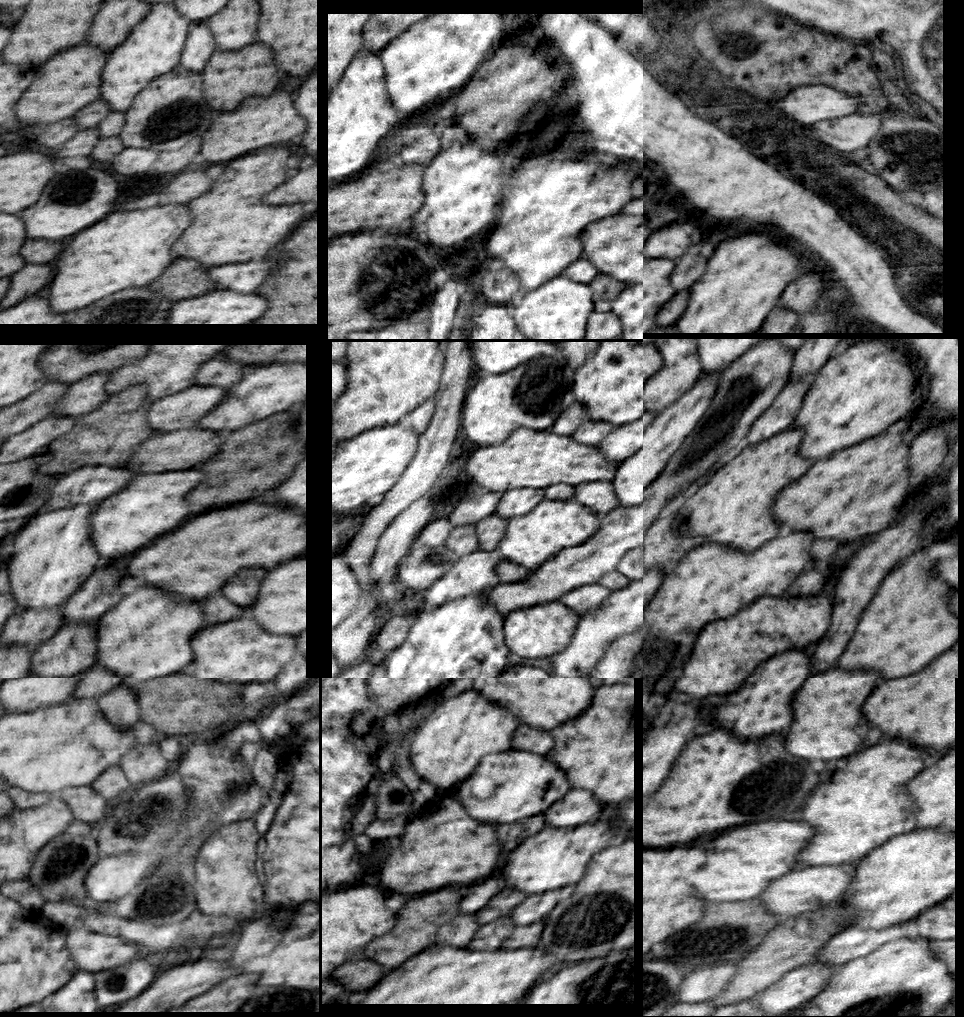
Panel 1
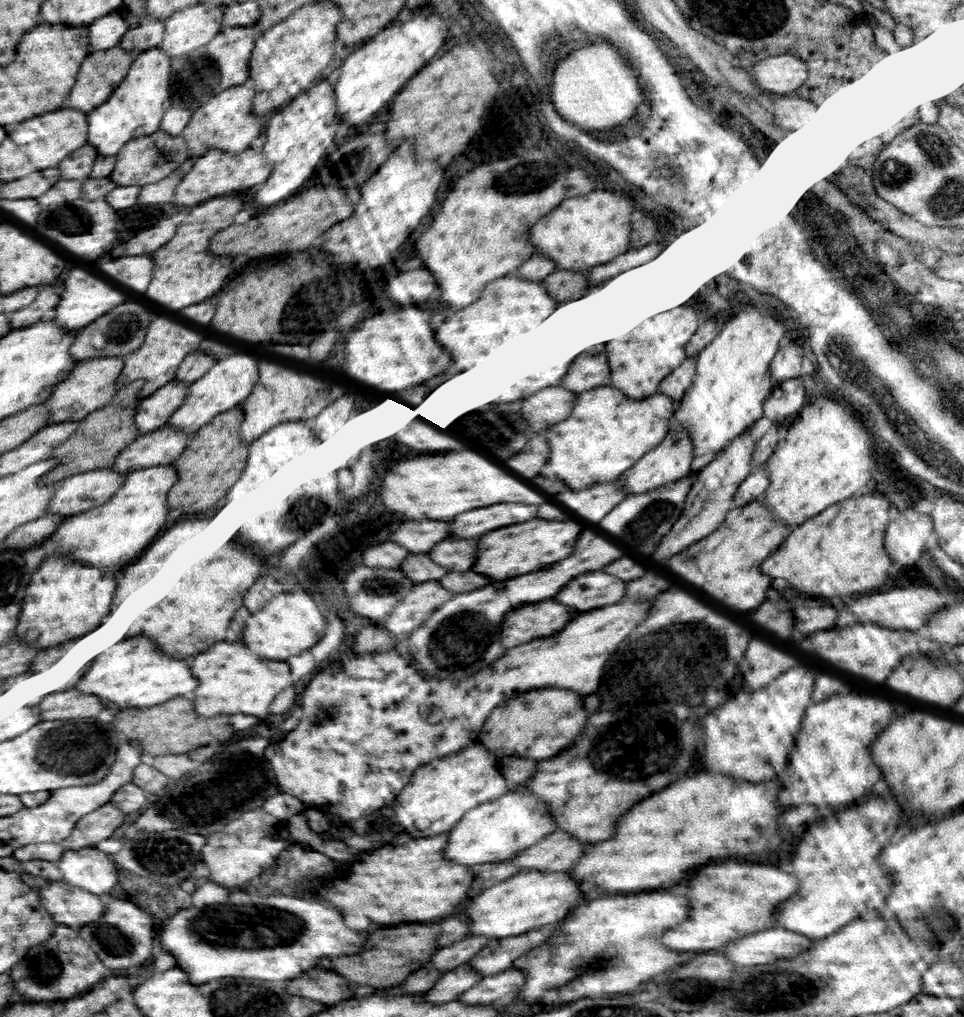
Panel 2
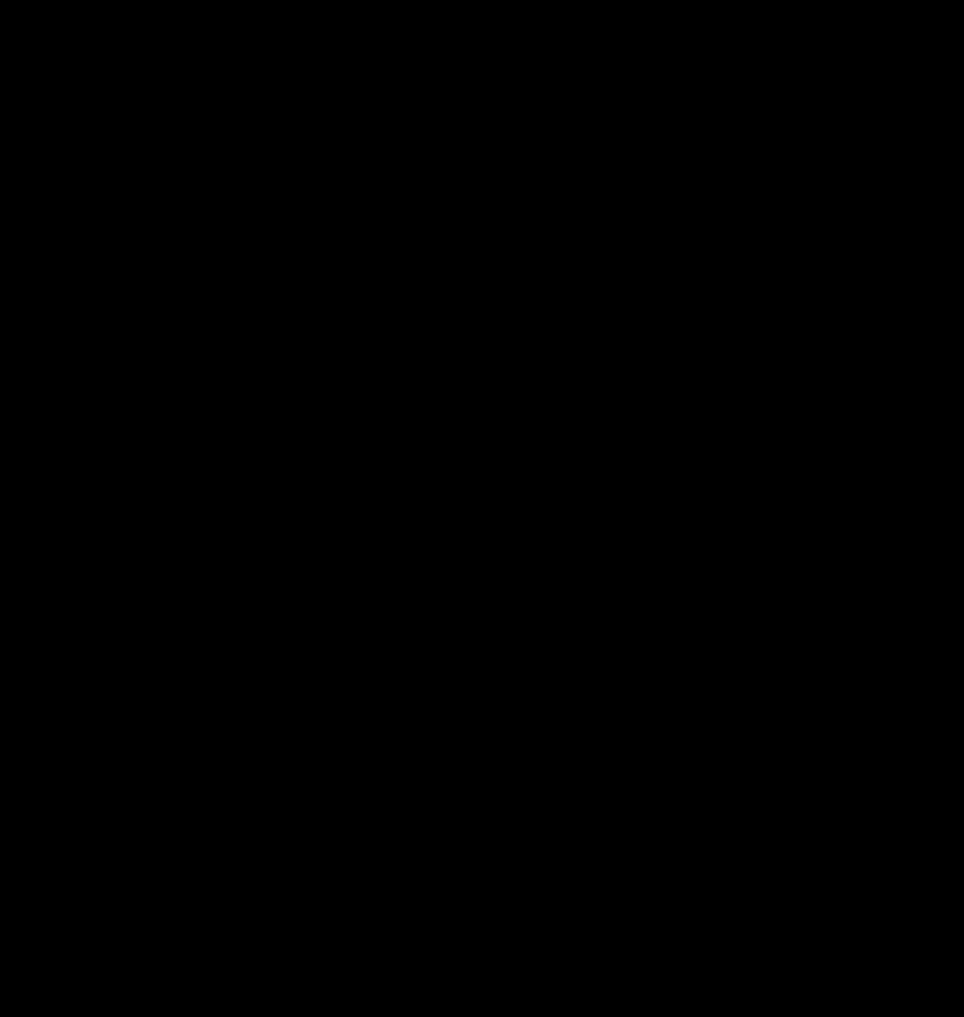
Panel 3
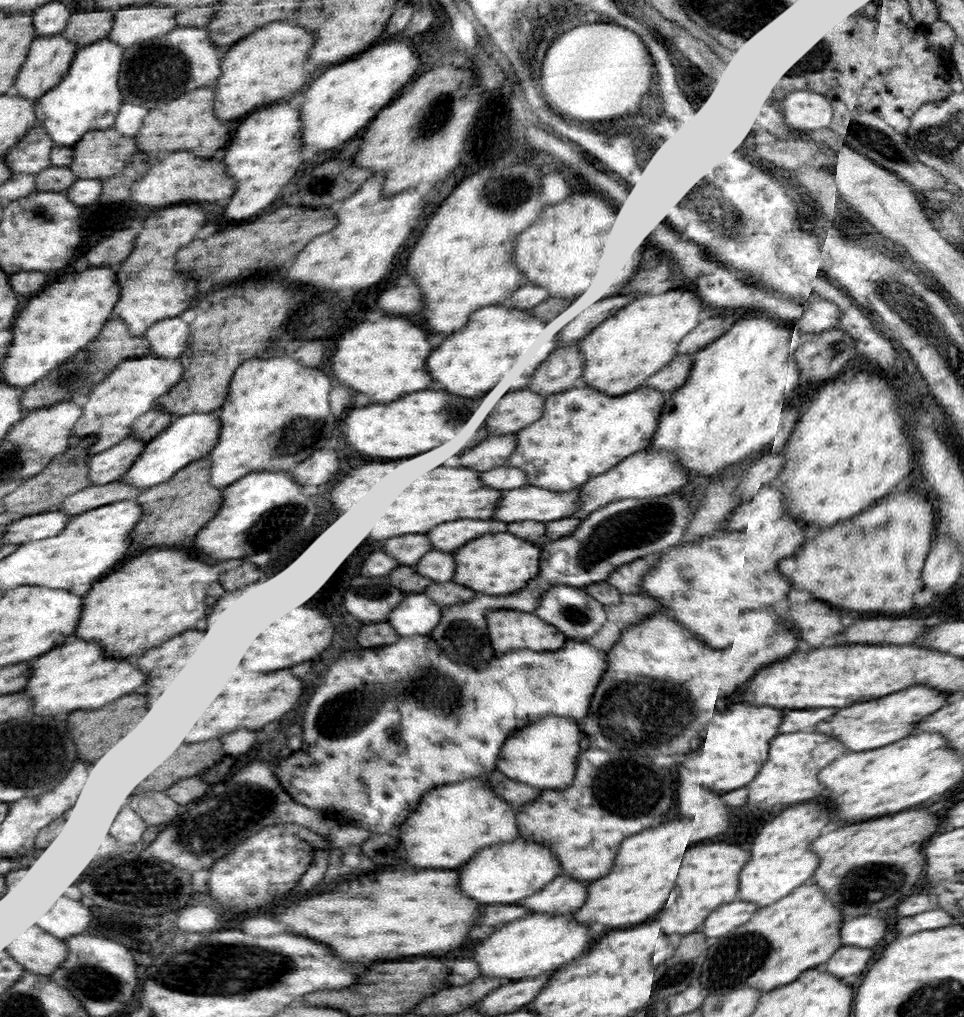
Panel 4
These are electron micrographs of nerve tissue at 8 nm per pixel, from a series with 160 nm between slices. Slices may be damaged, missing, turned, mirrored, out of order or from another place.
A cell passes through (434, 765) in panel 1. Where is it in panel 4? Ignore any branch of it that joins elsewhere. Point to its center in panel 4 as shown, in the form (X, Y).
(453, 823)

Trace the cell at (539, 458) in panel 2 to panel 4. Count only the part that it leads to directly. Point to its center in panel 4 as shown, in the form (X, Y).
(495, 450)

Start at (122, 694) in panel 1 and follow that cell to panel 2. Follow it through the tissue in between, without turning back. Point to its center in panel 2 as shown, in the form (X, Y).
(51, 822)

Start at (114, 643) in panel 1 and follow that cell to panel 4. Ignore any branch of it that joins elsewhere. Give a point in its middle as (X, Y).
(75, 677)

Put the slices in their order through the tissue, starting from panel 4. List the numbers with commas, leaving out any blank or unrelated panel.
4, 2, 1

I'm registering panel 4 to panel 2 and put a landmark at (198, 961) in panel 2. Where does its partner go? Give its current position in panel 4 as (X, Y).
(196, 1005)

